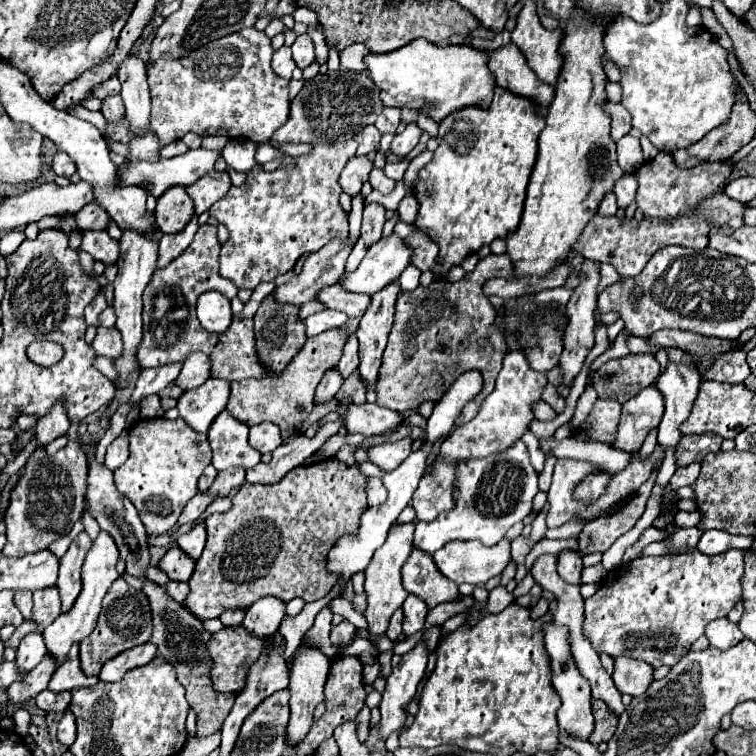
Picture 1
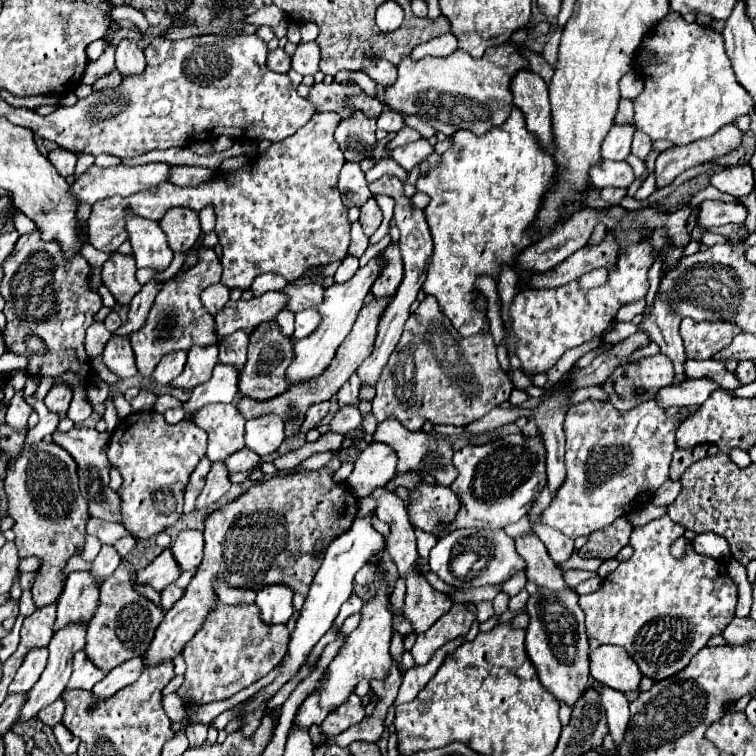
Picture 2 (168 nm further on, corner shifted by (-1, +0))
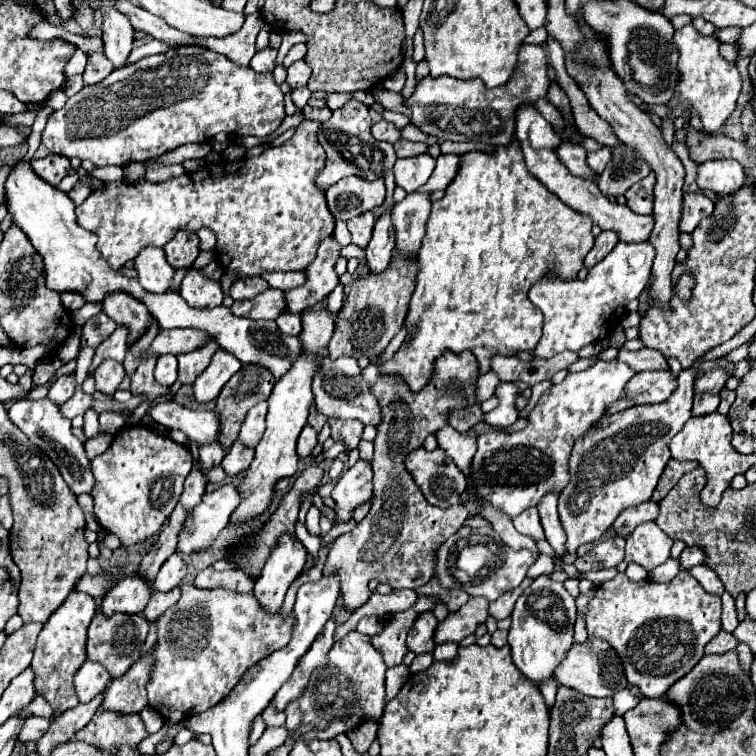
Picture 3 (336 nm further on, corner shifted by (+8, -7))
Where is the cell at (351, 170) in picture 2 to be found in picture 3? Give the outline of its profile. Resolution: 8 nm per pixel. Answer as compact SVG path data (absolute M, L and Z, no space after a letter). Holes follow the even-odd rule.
M357 176L341 178L335 186L329 186L325 192L327 206L337 220L349 220L359 216L385 200L385 182L379 178L375 182L367 182Z

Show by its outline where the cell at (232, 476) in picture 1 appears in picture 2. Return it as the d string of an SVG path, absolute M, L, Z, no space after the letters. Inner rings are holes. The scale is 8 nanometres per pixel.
M242 447L242 451L236 451L234 455L230 455L230 459L226 459L226 467L228 467L228 471L230 471L230 475L234 475L234 473L244 473L244 471L248 471L248 469L252 469L252 467L256 467L256 463L258 463L258 453L254 453L254 451L250 451L248 447Z

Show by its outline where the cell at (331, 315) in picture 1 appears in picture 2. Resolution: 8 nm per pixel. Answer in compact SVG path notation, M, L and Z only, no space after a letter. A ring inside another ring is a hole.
M310 309L310 311L300 311L296 313L296 331L294 331L294 337L296 339L304 339L306 335L310 335L320 323L320 315L316 309Z

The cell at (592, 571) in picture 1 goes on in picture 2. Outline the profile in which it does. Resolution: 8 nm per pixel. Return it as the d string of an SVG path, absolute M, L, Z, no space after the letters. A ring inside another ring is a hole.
M564 571L564 579L566 579L566 585L568 587L576 587L578 583L582 583L582 581L586 581L586 579L592 579L592 577L596 577L596 571Z

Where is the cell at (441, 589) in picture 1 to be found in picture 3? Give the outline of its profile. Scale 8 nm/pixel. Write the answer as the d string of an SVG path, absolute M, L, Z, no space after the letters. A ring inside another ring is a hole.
M433 612L419 614L417 620L413 622L413 626L409 628L409 634L407 634L409 650L413 650L415 654L433 652L433 648L435 648L433 630L435 630L435 626L437 626L437 618L433 616Z

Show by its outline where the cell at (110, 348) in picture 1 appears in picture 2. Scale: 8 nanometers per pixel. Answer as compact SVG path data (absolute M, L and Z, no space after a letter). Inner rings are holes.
M112 335L112 339L106 343L104 347L104 365L118 375L120 379L126 377L134 377L136 371L136 363L134 363L134 351L130 347L130 341L126 337L116 337Z

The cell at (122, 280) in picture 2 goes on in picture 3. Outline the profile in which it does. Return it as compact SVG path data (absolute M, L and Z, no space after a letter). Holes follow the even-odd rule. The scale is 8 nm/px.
M115 290L109 296L105 296L103 312L109 318L113 318L117 324L125 324L131 330L129 344L133 340L137 340L139 334L143 334L151 322L149 310L143 306L143 302L139 302L137 298L133 298L131 294L125 294L121 290Z

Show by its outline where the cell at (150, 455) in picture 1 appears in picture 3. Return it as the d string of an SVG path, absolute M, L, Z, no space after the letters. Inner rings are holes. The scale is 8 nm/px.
M143 424L121 428L111 446L91 460L95 476L95 516L97 522L115 534L123 546L133 546L159 532L163 522L173 512L183 480L193 466L191 452L185 444L173 442Z

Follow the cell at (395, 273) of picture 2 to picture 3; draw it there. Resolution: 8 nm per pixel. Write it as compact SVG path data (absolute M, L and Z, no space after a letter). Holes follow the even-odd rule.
M385 212L373 230L373 238L367 244L367 266L371 274L381 274L389 268L393 256L393 224L389 222L389 212Z

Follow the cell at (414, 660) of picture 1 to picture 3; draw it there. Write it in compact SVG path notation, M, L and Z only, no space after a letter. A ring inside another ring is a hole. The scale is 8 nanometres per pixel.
M469 598L465 606L461 606L457 612L449 612L443 622L437 624L435 630L435 644L445 644L445 642L461 642L469 634L475 632L477 624L483 624L485 618L489 616L487 612L489 602L485 598Z

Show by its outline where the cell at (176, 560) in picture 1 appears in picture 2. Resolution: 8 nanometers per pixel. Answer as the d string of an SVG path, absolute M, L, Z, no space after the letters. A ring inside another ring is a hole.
M164 549L148 567L136 571L136 583L138 585L150 585L156 591L162 591L170 583L174 583L180 577L182 571L178 571L178 563L172 559L170 549Z

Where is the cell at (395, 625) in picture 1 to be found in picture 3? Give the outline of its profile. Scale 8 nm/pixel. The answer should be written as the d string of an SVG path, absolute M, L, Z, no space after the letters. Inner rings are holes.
M365 720L355 730L347 732L347 738L351 740L351 744L357 752L365 754L369 750L371 742L375 740L375 734L377 734L377 724L373 720Z

